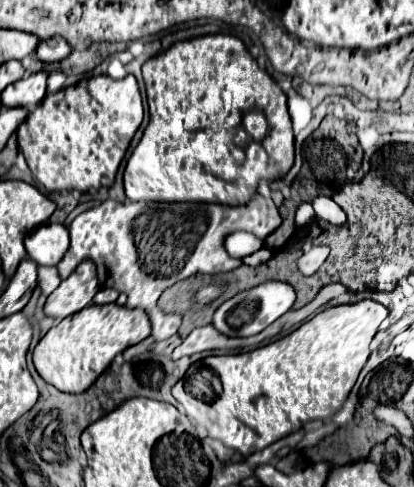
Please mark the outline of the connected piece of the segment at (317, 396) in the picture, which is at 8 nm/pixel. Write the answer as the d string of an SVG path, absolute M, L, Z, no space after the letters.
M363 299L359 303L351 305L335 305L327 307L321 313L317 313L313 319L301 323L293 333L257 347L247 353L237 355L211 355L205 359L205 365L213 369L223 385L223 393L211 403L197 397L197 391L193 395L183 391L183 381L175 387L175 399L181 401L187 409L187 415L195 419L199 425L205 425L209 431L209 437L219 439L229 449L241 453L247 457L253 451L261 451L269 447L271 443L287 437L293 431L299 431L305 421L313 419L329 419L333 417L345 403L347 395L351 393L365 361L369 359L369 343L375 337L381 321L387 317L387 307L373 299Z

